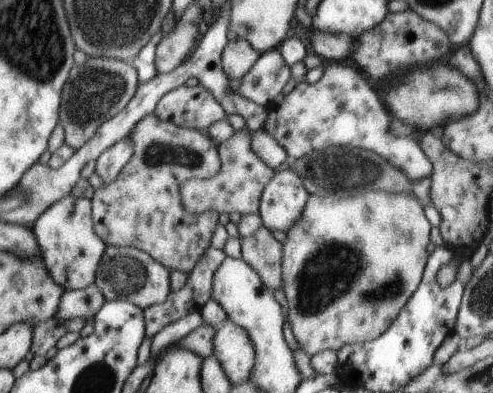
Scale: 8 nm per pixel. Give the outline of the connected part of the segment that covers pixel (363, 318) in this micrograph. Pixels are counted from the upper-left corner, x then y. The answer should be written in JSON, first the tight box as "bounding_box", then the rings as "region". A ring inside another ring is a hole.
{"bounding_box":[281,189,430,356],"region":[[[369,189],[360,196],[318,196],[309,195],[308,202],[303,210],[301,219],[287,231],[287,240],[283,243],[281,267],[283,270],[282,288],[288,301],[287,320],[300,348],[309,356],[328,349],[338,351],[345,344],[356,344],[361,341],[371,341],[388,330],[389,324],[398,316],[402,307],[420,284],[427,260],[428,243],[430,241],[430,222],[424,215],[424,207],[420,205],[413,193],[393,193],[380,189]]]}

